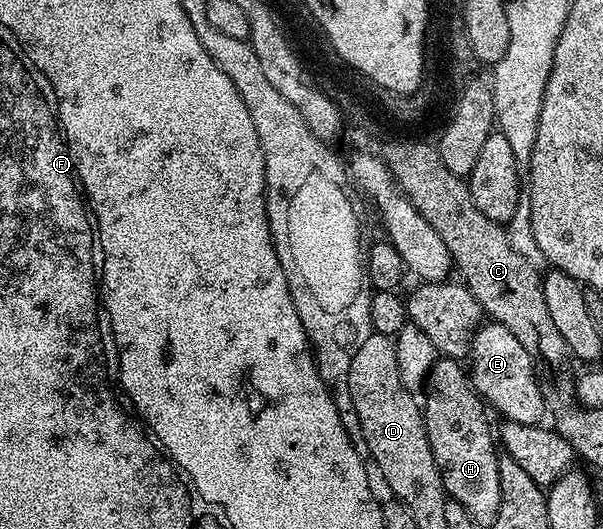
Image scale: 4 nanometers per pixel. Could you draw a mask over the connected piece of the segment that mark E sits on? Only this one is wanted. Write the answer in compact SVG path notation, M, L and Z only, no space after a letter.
M490 320L478 327L470 344L468 377L478 397L493 413L495 410L503 414L501 417L505 421L525 426L536 426L543 421L542 413L545 415L548 407L542 398L543 383L538 383L534 369L534 357L524 352L524 344L520 344L504 324Z

